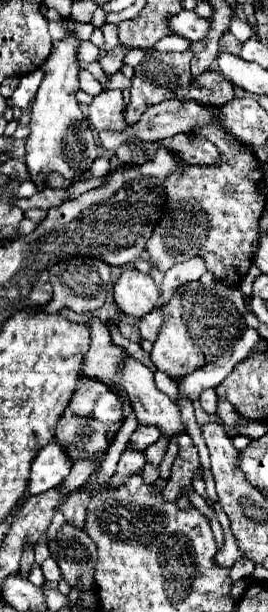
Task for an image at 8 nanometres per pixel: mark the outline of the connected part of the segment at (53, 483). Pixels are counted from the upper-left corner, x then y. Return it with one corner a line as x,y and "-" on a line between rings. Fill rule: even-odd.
51,441
37,453
37,457
31,463
29,493
37,495
57,487
69,475
71,467
73,463
65,449
57,441

